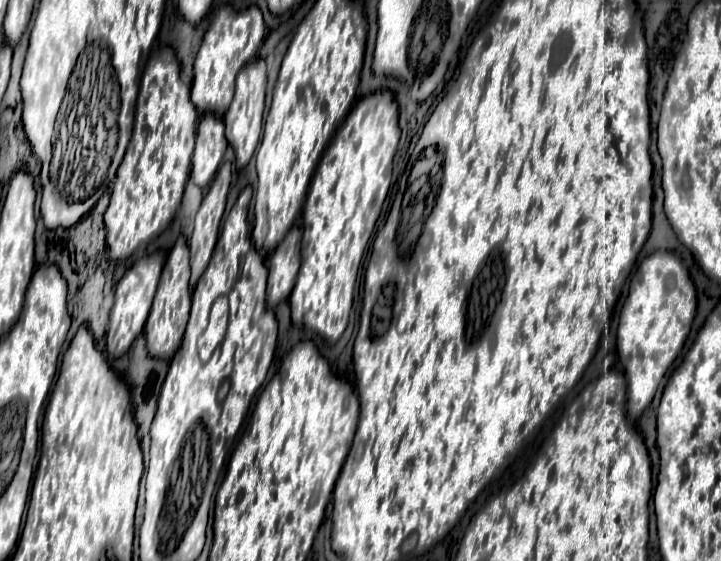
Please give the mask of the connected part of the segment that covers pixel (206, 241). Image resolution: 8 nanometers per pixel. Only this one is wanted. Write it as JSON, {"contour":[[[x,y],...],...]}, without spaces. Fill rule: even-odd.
{"contour":[[[223,164],[207,196],[203,198],[203,204],[195,218],[195,230],[191,236],[191,286],[195,286],[201,274],[205,272],[213,248],[217,244],[219,224],[225,212],[229,184],[231,184],[231,164]]]}

